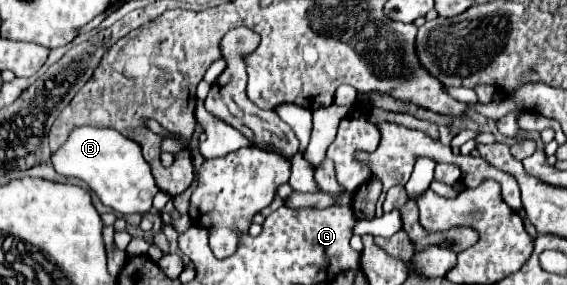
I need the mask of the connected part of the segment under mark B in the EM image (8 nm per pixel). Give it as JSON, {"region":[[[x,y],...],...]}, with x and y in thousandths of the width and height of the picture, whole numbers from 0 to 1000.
{"region":[[[134,446],[116,502],[88,544],[88,565],[106,614],[148,635],[173,684],[173,698],[208,754],[261,747],[272,684],[282,670],[265,607],[265,579],[250,551],[247,509],[212,474],[205,453]]]}

